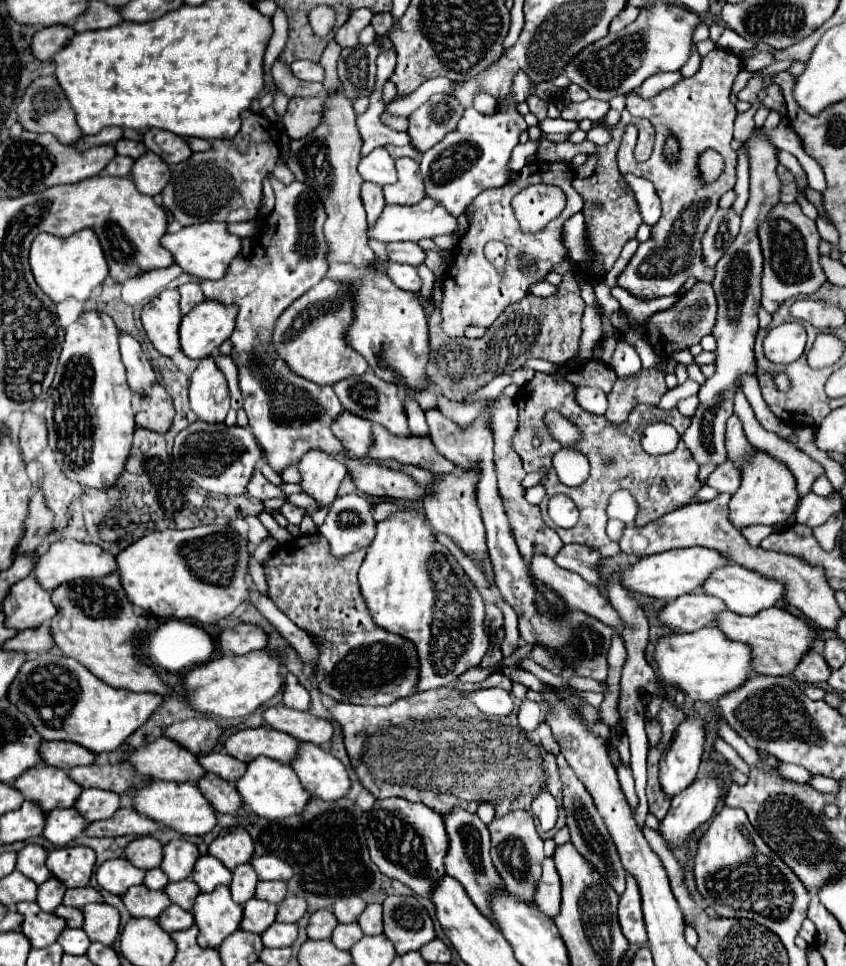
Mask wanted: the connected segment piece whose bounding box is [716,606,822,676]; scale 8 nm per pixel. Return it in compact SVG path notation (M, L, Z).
M772 606L770 610L762 610L762 614L754 614L754 616L738 616L738 614L726 610L718 616L716 626L730 640L750 644L754 670L758 670L760 674L766 674L766 676L790 676L794 672L794 668L800 664L800 660L806 656L806 652L822 648L818 628L810 626L804 618L794 616L786 608Z

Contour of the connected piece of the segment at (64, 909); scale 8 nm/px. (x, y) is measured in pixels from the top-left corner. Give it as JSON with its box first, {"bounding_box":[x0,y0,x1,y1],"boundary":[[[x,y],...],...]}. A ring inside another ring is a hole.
{"bounding_box":[54,906,82,928],"boundary":[[[58,906],[54,910],[54,914],[58,914],[60,918],[66,920],[66,926],[72,924],[72,928],[80,928],[82,926],[82,912],[78,908],[68,908],[68,906]]]}

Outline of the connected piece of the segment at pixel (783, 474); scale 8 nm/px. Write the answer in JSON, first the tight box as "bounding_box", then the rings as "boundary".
{"bounding_box":[730,448,798,528],"boundary":[[[756,448],[754,454],[744,458],[742,486],[730,500],[730,520],[734,526],[744,528],[750,524],[780,524],[786,522],[798,506],[798,490],[794,474],[772,454]]]}

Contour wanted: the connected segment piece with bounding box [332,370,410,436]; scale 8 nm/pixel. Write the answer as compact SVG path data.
M372 370L364 372L362 376L344 378L344 380L336 382L332 388L334 388L336 396L340 398L342 406L346 406L348 412L352 412L360 418L366 418L370 422L378 422L378 424L386 426L392 434L398 434L398 436L410 434L408 424L406 424L406 414L404 414L404 408L402 408L402 400L398 396L398 388L390 386L388 382L382 382Z

